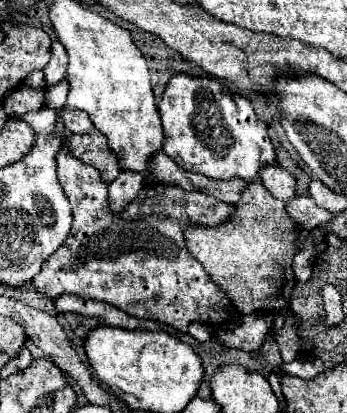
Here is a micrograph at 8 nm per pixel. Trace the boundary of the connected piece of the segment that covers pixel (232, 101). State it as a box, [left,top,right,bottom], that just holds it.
[158,73,276,181]

